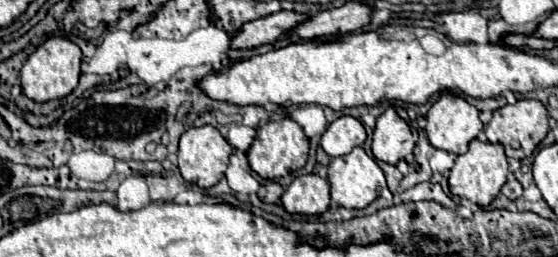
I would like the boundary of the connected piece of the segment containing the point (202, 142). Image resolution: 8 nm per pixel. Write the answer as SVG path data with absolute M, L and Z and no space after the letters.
M193 127L179 141L179 171L187 183L209 189L225 175L231 151L215 127Z

